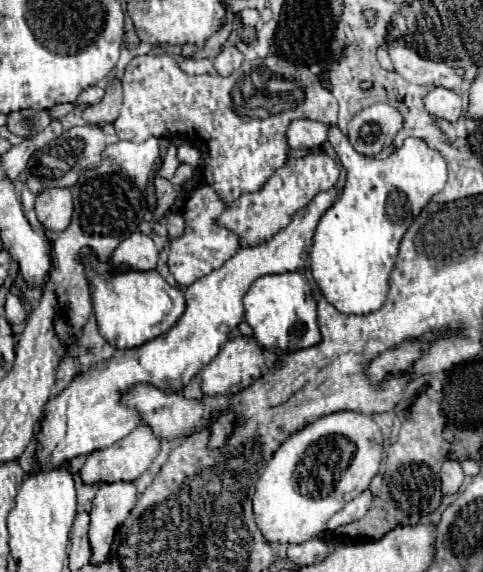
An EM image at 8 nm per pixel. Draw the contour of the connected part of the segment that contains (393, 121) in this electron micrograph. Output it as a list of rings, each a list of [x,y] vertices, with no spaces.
[[[374,102],[352,116],[348,122],[348,138],[356,152],[376,156],[382,148],[390,148],[396,132],[402,128],[400,112],[384,102]]]

